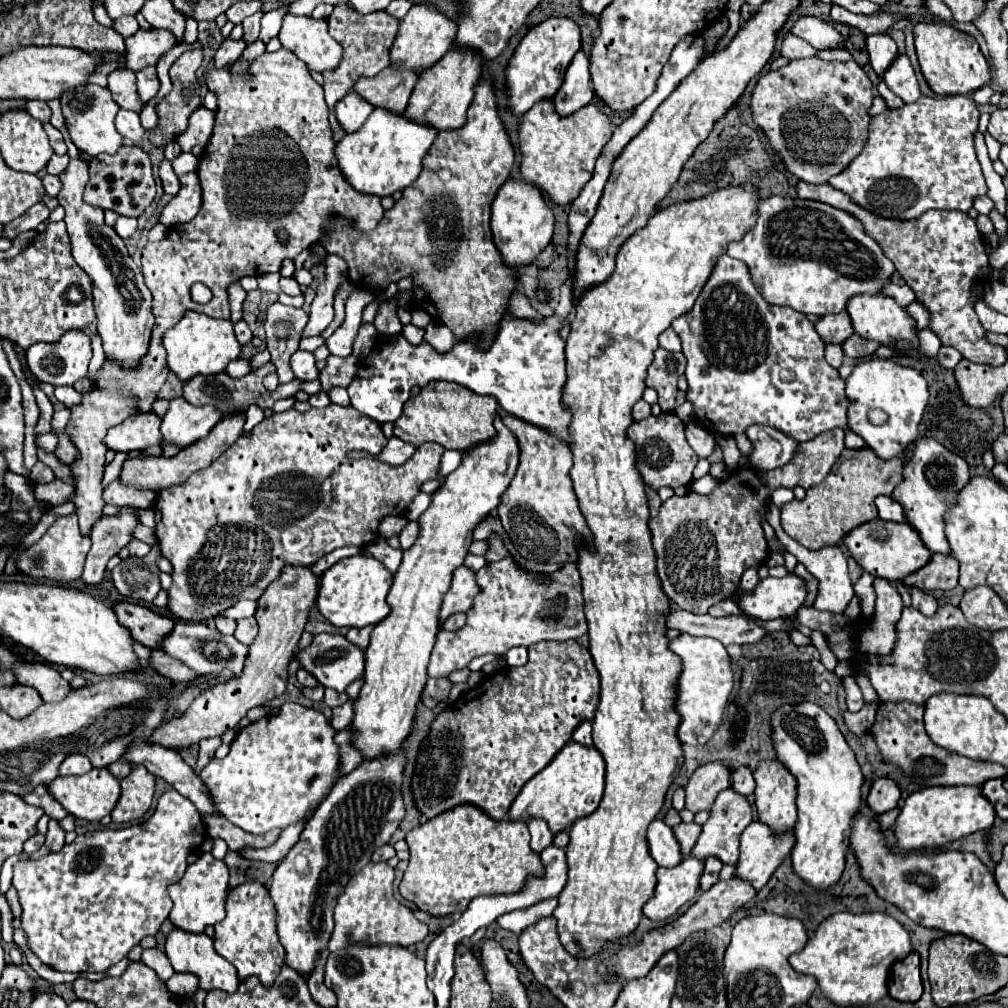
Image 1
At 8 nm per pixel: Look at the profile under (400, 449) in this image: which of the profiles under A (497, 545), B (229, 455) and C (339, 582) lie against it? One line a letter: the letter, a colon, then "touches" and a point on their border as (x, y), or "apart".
A: apart
B: touches (390, 464)
C: apart

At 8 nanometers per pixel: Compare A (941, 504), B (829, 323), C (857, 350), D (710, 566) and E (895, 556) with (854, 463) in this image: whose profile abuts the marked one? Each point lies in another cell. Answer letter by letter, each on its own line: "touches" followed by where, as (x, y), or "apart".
A: touches (903, 473)
B: apart
C: apart
D: touches (829, 473)
E: touches (857, 526)

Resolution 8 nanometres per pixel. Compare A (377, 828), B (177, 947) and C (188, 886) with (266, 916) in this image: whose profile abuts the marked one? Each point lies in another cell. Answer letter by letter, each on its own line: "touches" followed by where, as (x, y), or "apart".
A: touches (276, 924)
B: touches (226, 959)
C: touches (225, 909)

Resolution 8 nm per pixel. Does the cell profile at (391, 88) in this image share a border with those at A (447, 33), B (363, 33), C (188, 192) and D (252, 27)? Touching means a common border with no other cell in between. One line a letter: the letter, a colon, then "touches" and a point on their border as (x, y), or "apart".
A: touches (405, 67)
B: touches (369, 76)
C: apart
D: apart

